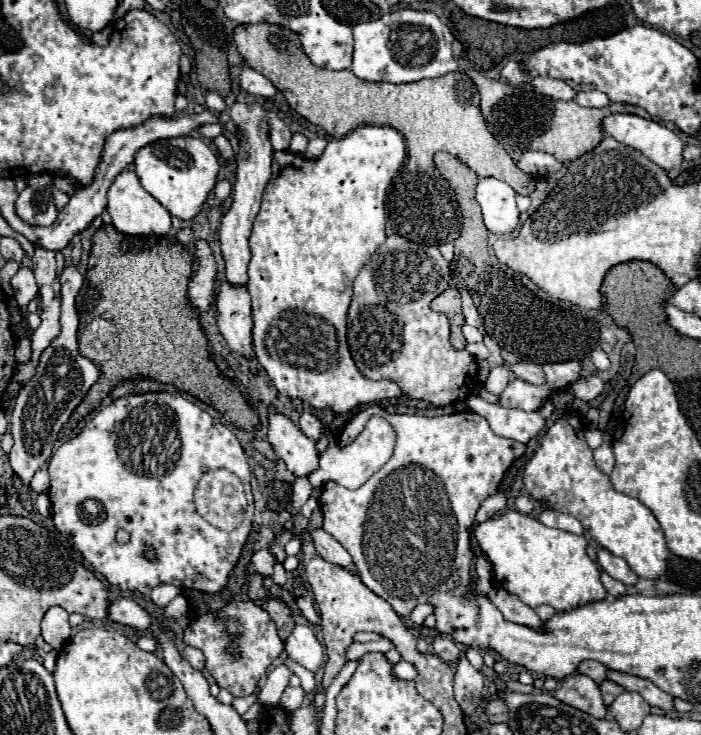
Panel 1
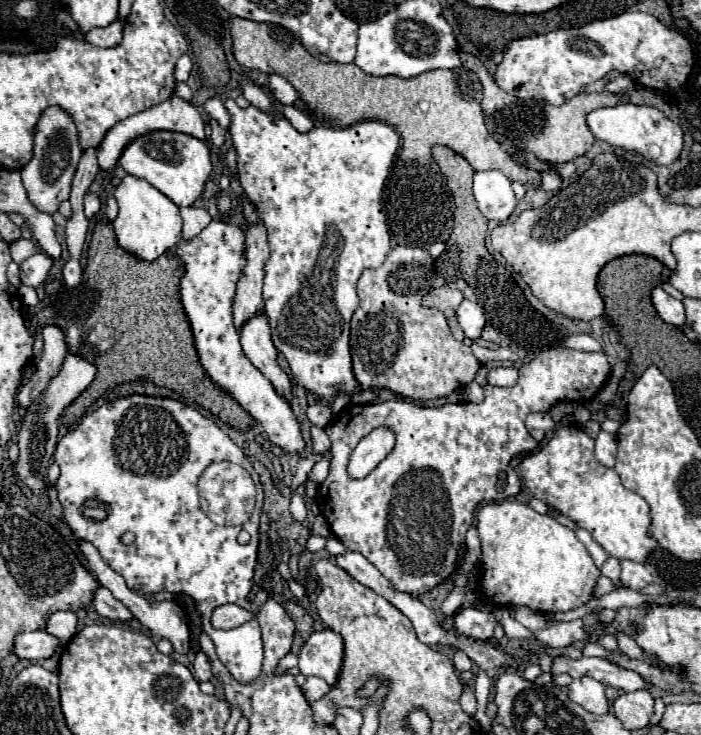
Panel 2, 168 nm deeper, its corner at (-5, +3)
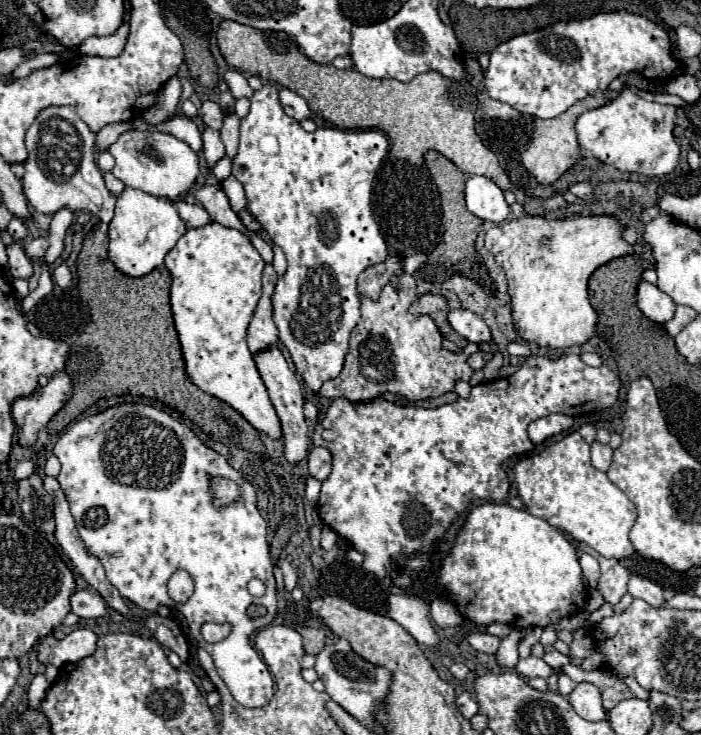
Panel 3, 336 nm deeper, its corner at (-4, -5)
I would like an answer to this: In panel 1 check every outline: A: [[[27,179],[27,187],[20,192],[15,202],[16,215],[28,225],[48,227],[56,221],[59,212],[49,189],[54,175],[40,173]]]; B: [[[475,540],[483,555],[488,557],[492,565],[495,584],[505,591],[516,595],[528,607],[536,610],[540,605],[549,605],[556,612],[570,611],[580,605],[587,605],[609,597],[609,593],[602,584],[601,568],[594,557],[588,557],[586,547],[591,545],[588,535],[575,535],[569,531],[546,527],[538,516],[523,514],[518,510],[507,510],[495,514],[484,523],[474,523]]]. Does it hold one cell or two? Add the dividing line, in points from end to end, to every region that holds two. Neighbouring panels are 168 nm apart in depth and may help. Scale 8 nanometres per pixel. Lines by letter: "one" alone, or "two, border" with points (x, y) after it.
A: one
B: one

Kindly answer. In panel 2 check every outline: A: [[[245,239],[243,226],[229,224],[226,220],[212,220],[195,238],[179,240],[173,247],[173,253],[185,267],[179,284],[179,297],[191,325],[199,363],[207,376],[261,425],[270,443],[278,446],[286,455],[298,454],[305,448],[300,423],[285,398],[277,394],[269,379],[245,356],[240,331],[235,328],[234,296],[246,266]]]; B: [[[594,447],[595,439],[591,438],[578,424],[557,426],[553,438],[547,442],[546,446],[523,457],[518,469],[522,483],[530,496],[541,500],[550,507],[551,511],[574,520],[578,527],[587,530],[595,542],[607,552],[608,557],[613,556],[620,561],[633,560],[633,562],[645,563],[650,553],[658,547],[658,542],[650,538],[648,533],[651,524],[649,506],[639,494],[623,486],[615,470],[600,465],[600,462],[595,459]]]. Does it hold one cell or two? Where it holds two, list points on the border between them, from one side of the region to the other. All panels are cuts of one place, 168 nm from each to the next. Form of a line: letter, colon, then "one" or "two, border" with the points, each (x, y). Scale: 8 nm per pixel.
A: one
B: one

